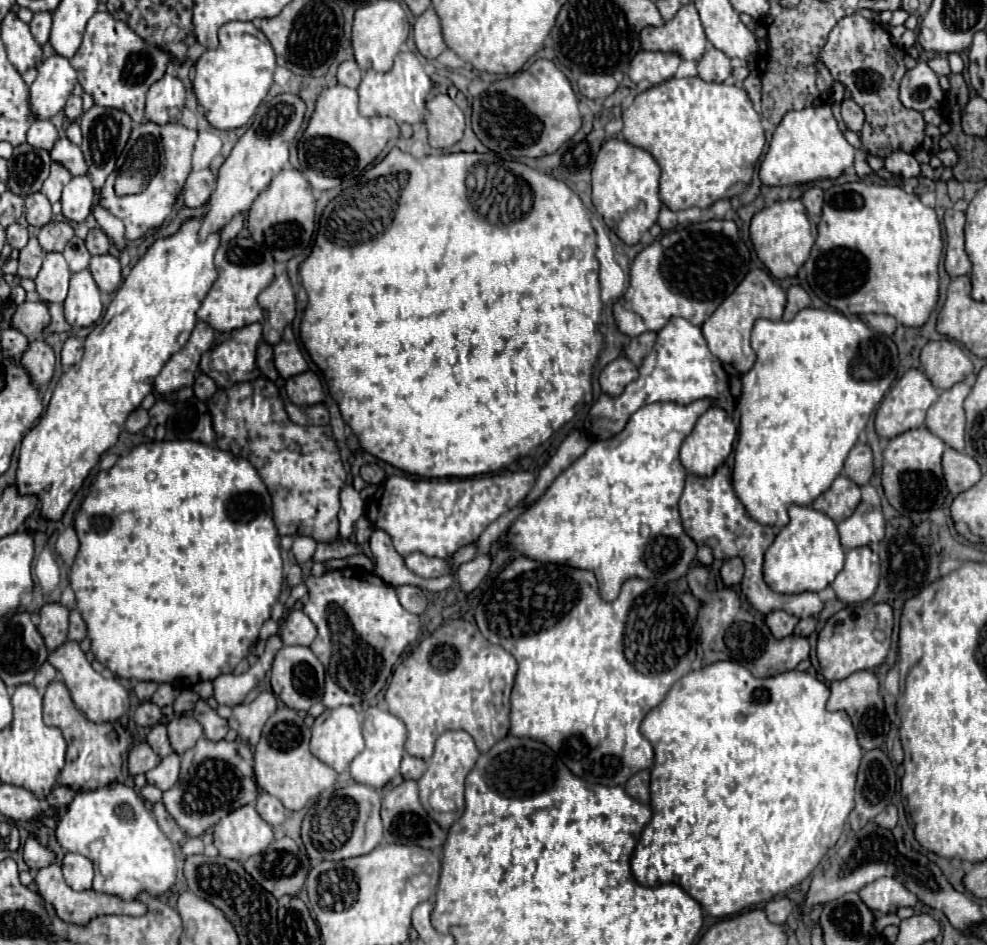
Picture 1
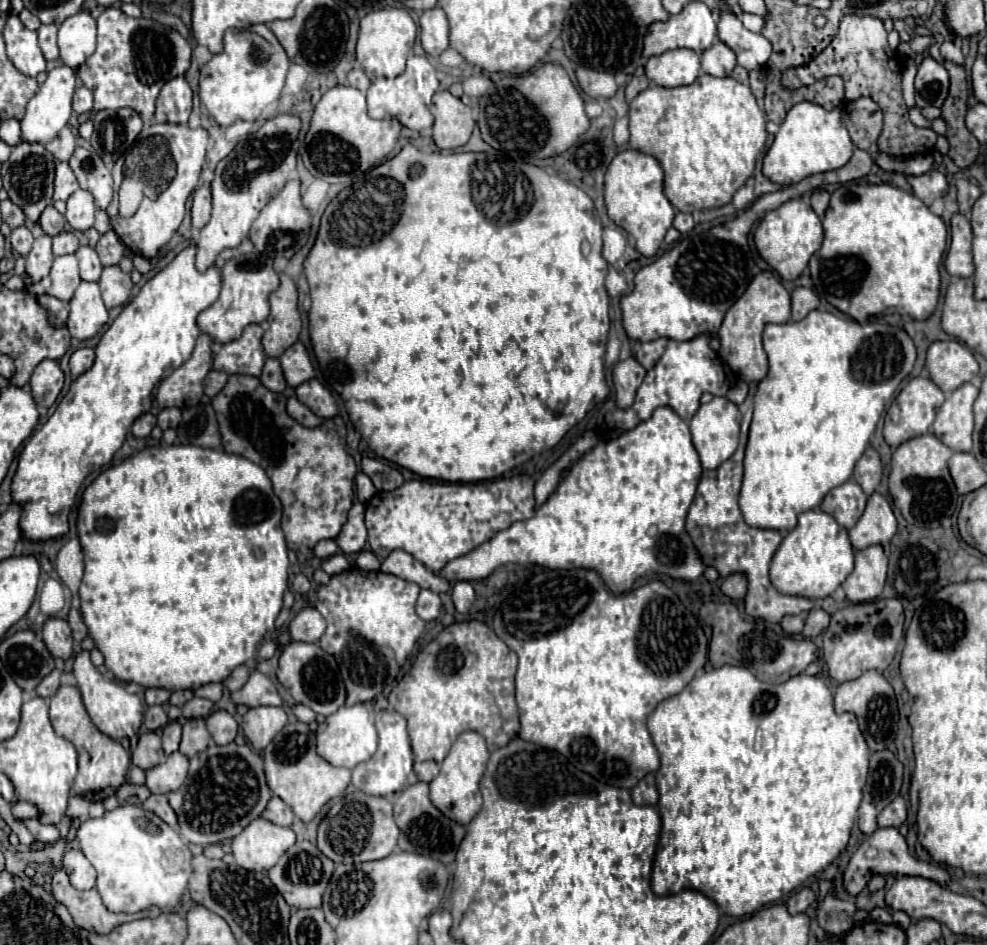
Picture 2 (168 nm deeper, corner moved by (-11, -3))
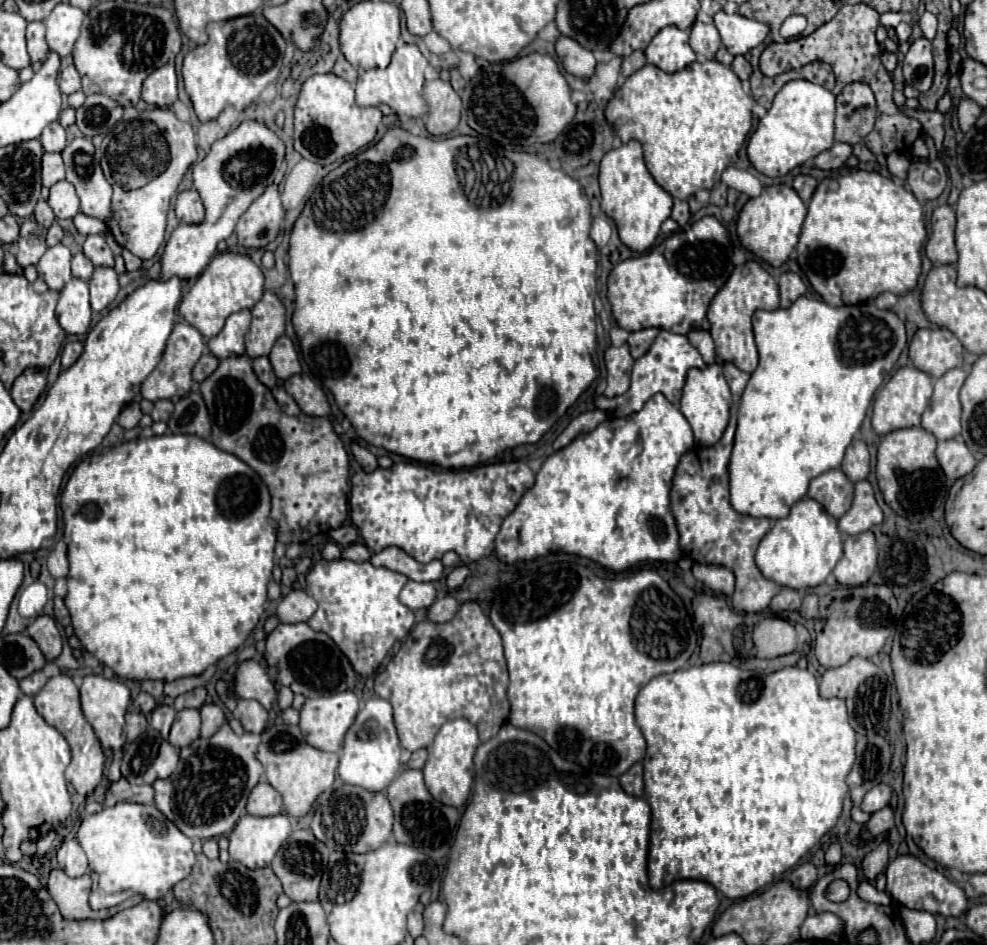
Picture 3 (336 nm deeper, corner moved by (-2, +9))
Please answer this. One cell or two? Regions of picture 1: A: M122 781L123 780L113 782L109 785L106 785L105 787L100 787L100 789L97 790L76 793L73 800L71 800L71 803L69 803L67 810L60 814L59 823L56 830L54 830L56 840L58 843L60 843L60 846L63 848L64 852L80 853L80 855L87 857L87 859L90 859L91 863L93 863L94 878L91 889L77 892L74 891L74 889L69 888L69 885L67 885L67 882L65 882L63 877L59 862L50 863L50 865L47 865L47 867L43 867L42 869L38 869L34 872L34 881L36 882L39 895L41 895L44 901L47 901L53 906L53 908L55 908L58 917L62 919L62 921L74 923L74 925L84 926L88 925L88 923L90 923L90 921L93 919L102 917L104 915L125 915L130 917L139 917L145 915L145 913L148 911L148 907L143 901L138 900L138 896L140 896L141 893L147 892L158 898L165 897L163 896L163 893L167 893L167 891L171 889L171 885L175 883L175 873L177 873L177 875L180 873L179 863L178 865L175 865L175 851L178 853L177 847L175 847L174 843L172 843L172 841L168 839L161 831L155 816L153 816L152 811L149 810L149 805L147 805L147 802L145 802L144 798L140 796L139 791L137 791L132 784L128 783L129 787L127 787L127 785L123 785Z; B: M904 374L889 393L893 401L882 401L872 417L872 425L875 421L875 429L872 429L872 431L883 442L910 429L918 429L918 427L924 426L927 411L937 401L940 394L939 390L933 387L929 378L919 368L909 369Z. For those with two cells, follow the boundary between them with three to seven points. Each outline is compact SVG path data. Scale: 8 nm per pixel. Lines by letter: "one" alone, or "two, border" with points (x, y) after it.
A: two, border (90, 889), (96, 892), (112, 894), (121, 899), (137, 899)
B: one

